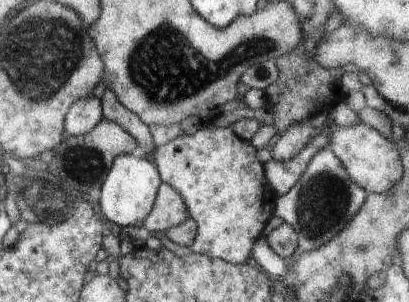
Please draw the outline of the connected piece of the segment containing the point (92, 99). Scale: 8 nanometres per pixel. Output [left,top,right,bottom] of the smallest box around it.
[65,95,103,137]

